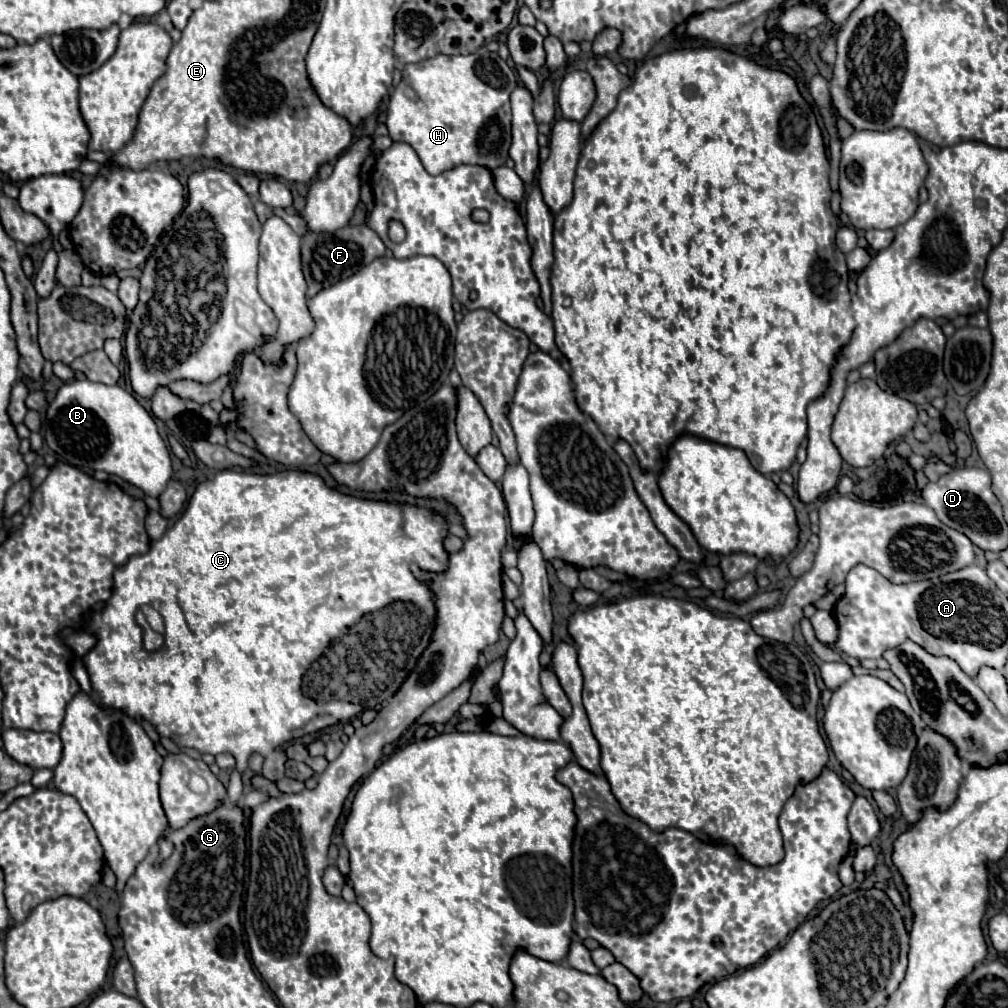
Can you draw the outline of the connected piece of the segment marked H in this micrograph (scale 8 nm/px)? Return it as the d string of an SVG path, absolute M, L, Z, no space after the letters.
M484 47L470 55L436 55L410 63L386 103L388 135L392 141L412 145L430 175L462 163L500 167L510 147L510 93L514 89L516 73L498 53Z

